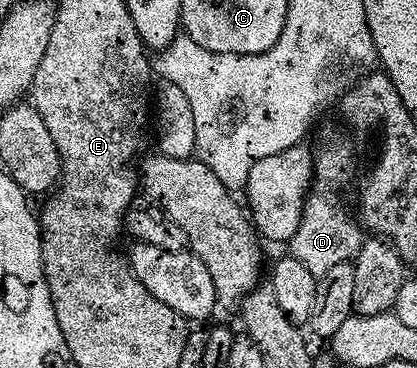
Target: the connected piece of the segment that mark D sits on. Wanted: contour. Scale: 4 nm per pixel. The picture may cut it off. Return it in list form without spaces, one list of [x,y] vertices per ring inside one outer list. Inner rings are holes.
[[[311,192],[306,195],[302,209],[302,219],[288,243],[289,257],[300,260],[314,278],[322,278],[335,264],[354,260],[361,250],[364,241],[364,230],[353,217],[346,215],[342,206],[334,203],[330,194]]]

